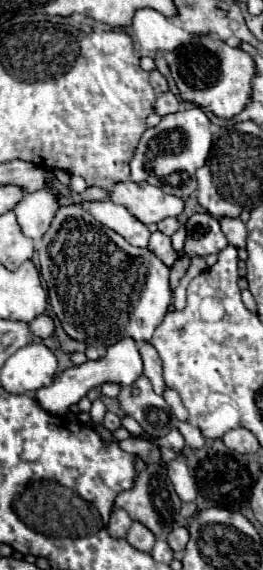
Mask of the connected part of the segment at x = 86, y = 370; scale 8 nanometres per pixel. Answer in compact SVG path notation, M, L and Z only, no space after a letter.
M123 338L121 342L109 346L107 356L103 356L101 360L95 360L95 362L89 360L81 366L73 366L69 370L63 370L59 376L55 376L51 386L35 390L35 400L39 402L39 406L45 412L49 412L53 416L63 416L69 410L69 406L77 404L93 386L101 386L105 382L117 382L121 386L129 386L141 376L141 372L143 372L143 360L139 356L137 342L133 342L131 338Z

